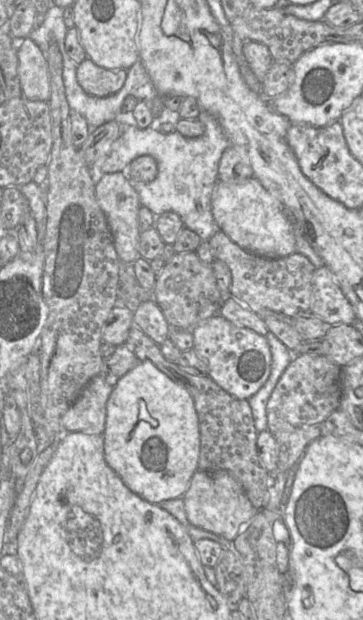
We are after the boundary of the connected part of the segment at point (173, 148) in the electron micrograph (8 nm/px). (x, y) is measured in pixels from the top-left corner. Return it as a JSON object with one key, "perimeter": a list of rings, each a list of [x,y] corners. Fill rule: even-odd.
{"perimeter":[[[205,110],[200,111],[197,117],[204,125],[204,133],[196,138],[187,138],[181,135],[176,130],[170,133],[161,133],[154,129],[138,128],[134,122],[125,121],[121,125],[122,133],[117,140],[112,144],[109,154],[103,159],[101,170],[104,173],[122,172],[131,186],[135,189],[139,196],[140,205],[147,207],[152,214],[161,215],[164,212],[174,212],[182,220],[184,227],[194,231],[202,241],[209,240],[216,231],[220,230],[216,224],[212,209],[211,197],[216,183],[218,182],[219,162],[224,150],[231,144],[227,139],[224,130],[218,120]],[[149,155],[156,160],[157,176],[148,183],[135,181],[129,177],[128,166],[139,156]]]}

